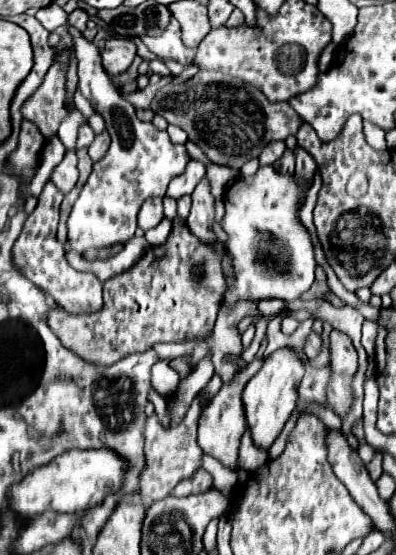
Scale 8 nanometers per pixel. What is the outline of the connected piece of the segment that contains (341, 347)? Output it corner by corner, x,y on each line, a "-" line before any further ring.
333,329
329,333
329,351
331,351
331,381
327,385
327,407
343,419
351,407
353,389
351,381
357,373
357,351
351,343
351,339

